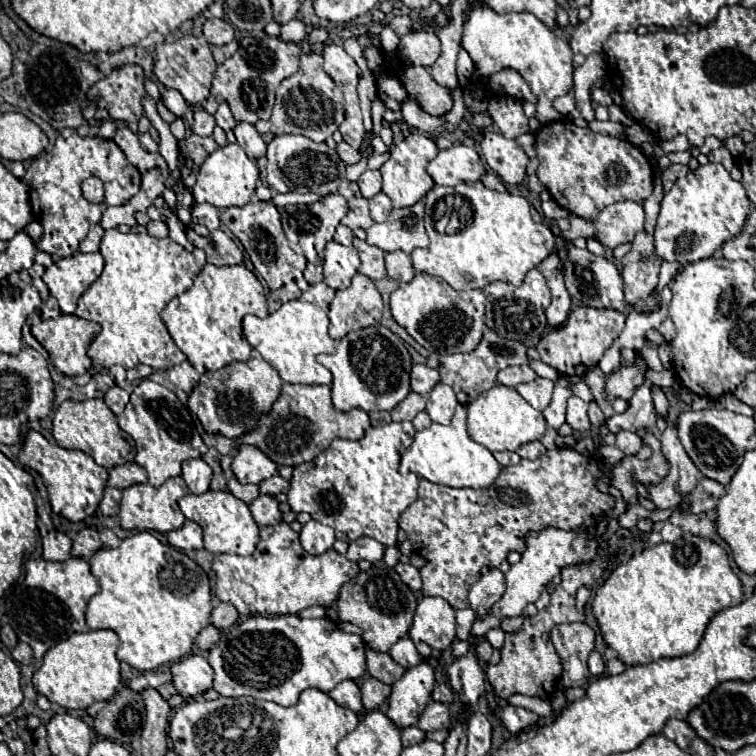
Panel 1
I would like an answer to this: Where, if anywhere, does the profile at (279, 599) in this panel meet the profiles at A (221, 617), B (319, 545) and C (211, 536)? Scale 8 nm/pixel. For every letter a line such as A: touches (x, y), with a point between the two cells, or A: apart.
A: touches (231, 605)
B: touches (308, 551)
C: touches (238, 553)

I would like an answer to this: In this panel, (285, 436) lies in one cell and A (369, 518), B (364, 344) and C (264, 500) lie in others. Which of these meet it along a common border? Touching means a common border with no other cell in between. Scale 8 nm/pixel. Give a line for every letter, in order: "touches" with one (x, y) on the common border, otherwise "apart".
A: touches (329, 445)
B: touches (346, 411)
C: apart

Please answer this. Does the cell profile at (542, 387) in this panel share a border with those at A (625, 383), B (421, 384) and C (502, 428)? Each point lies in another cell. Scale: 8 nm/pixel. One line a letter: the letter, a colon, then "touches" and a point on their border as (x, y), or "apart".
A: apart
B: apart
C: touches (526, 401)

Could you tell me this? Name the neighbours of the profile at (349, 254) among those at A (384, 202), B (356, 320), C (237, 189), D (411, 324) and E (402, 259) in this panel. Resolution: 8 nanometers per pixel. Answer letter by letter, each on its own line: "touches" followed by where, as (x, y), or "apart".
A: apart
B: touches (349, 284)
C: apart
D: apart
E: apart

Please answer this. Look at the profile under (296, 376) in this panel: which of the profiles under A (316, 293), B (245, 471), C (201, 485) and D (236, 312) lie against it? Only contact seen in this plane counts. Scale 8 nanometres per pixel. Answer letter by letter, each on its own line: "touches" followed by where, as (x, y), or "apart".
A: touches (316, 304)
B: apart
C: apart
D: touches (243, 332)

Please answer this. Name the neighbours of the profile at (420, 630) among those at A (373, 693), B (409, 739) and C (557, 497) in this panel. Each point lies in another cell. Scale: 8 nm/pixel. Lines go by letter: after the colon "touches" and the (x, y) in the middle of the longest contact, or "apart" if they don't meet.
A: apart
B: apart
C: touches (443, 599)

